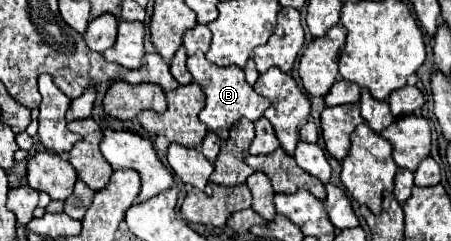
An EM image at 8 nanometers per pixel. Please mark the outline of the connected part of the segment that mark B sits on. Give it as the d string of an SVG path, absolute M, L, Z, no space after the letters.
M203 52L199 54L193 54L187 58L187 70L191 72L193 80L203 88L207 100L205 100L205 108L199 112L199 120L205 122L205 126L219 134L223 140L227 138L227 132L229 128L233 126L233 122L241 120L241 118L247 118L251 122L259 120L263 116L263 112L267 110L267 106L271 102L267 102L267 98L259 96L247 82L245 82L245 72L237 66L227 66L227 68L221 68L221 66L215 66L213 62L209 62L205 58Z

